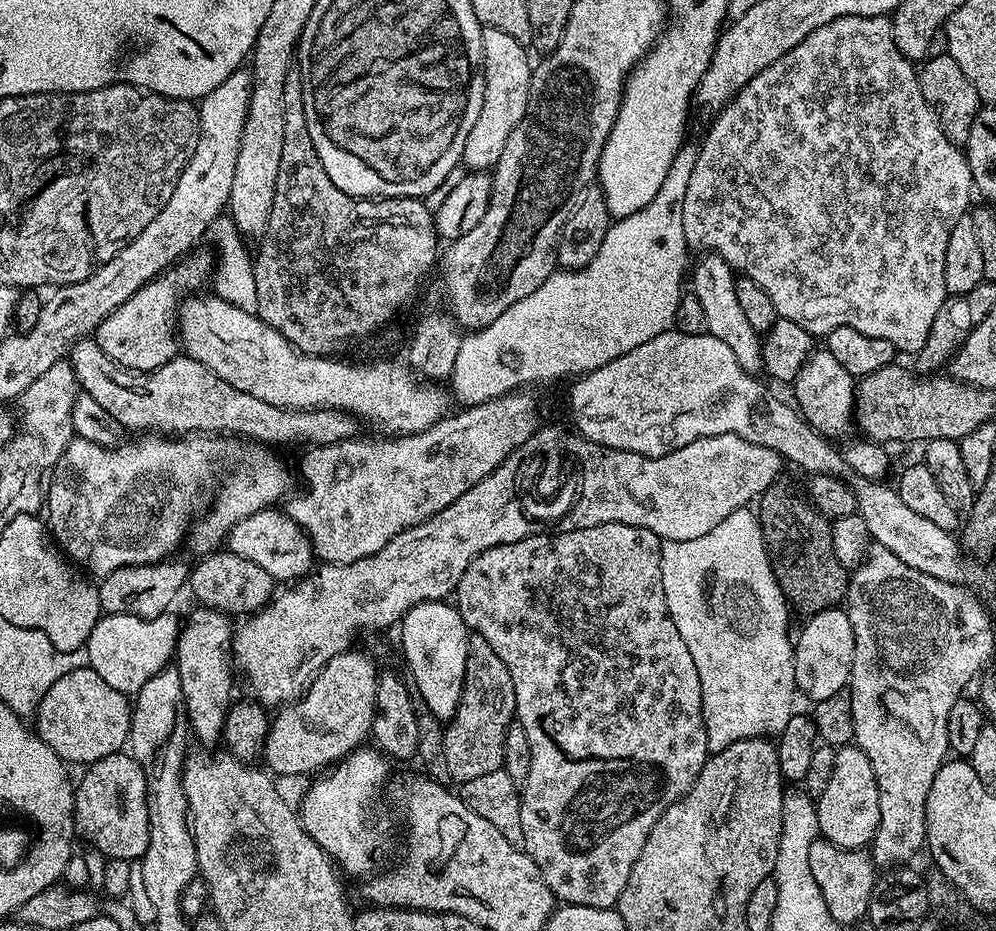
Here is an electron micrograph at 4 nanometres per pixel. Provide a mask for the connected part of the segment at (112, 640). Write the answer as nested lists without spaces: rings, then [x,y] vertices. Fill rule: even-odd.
[[[172,614],[143,620],[137,616],[101,615],[86,645],[89,665],[112,681],[125,694],[135,694],[164,668],[169,667],[176,651],[176,635],[180,632],[178,620]]]

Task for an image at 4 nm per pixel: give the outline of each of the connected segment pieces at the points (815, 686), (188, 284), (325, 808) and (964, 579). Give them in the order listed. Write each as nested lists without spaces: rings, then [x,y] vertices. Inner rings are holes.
[[[838,606],[830,610],[820,611],[809,617],[804,624],[793,643],[792,661],[794,662],[795,684],[797,691],[803,697],[804,695],[809,696],[809,701],[816,703],[833,697],[834,694],[843,691],[849,685],[854,660],[854,632],[847,611]]]
[[[196,250],[183,262],[156,277],[142,290],[138,290],[118,310],[114,310],[96,328],[94,338],[102,350],[114,362],[139,372],[149,372],[178,355],[178,340],[174,333],[178,328],[178,309],[182,303],[179,292],[187,293],[196,290],[204,279],[211,277],[214,272],[214,260],[211,255]]]
[[[361,746],[316,778],[321,780],[309,786],[300,808],[298,804],[300,825],[308,831],[310,838],[314,838],[314,842],[318,842],[318,846],[341,873],[369,877],[388,856],[388,836],[376,813],[380,791],[388,780],[387,763],[389,761],[375,747]]]
[[[853,475],[850,483],[852,491],[856,493],[858,515],[866,522],[869,537],[879,547],[898,554],[906,566],[914,566],[914,570],[922,570],[924,574],[930,574],[942,582],[972,586],[976,580],[976,568],[972,565],[975,563],[966,555],[961,541],[953,533],[942,530],[942,526],[934,526],[934,522],[922,518],[922,514],[910,510],[910,506],[902,502],[899,491],[893,485],[891,488],[888,482]]]

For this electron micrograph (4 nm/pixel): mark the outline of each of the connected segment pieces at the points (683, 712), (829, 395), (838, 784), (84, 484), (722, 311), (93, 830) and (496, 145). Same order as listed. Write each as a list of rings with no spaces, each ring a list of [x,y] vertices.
[[[618,522],[522,538],[518,542],[488,548],[473,558],[454,593],[454,607],[460,611],[466,627],[486,638],[494,654],[506,662],[506,670],[510,670],[516,699],[515,719],[522,730],[526,730],[526,738],[530,741],[530,774],[526,774],[520,797],[523,851],[528,853],[534,866],[538,866],[552,895],[564,904],[615,908],[622,890],[626,890],[626,878],[630,878],[630,870],[634,862],[638,862],[642,846],[646,846],[650,830],[654,830],[658,818],[671,804],[692,789],[710,755],[698,666],[694,666],[694,658],[690,658],[690,650],[686,650],[686,642],[682,642],[674,618],[670,618],[666,594],[662,590],[661,543],[660,537],[650,530]]]
[[[816,350],[808,357],[796,376],[794,404],[811,428],[829,438],[844,435],[847,437],[849,435],[847,432],[854,428],[856,386],[857,381],[834,359],[834,354],[827,350]]]
[[[855,744],[841,745],[834,762],[834,774],[826,790],[815,797],[816,813],[820,836],[843,848],[867,849],[876,837],[880,821],[880,803],[878,802],[878,782],[874,778],[874,766],[865,752]]]
[[[144,434],[133,444],[124,442],[115,447],[73,438],[58,458],[52,485],[46,488],[46,524],[57,545],[77,565],[85,564],[80,566],[93,577],[103,578],[119,568],[158,564],[169,559],[188,528],[188,519],[200,500],[200,492],[210,491],[220,480],[220,485],[212,492],[208,513],[188,532],[189,550],[196,552],[197,557],[206,556],[227,541],[228,532],[242,522],[242,518],[279,505],[279,500],[283,501],[289,495],[292,476],[272,452],[275,451],[271,447],[232,434],[189,434],[179,438]]]
[[[704,254],[697,260],[700,261],[697,262],[696,269],[693,272],[691,269],[690,272],[690,292],[698,298],[698,302],[702,302],[702,310],[706,310],[707,335],[718,338],[718,342],[726,342],[726,346],[730,346],[734,353],[734,358],[738,358],[738,366],[742,366],[742,370],[753,374],[763,373],[762,336],[754,330],[754,326],[750,326],[746,313],[738,302],[738,293],[734,291],[736,276],[732,267],[715,254]]]
[[[121,750],[102,758],[98,762],[87,765],[83,769],[84,777],[75,789],[76,807],[74,824],[96,843],[101,857],[109,860],[139,861],[146,854],[146,846],[150,842],[150,814],[146,806],[146,777],[142,774],[142,766],[127,751]]]
[[[484,28],[482,50],[484,51],[482,110],[478,113],[478,122],[474,122],[470,134],[466,137],[462,161],[463,167],[473,172],[488,172],[495,169],[502,154],[502,146],[506,146],[506,138],[510,138],[514,126],[518,126],[518,122],[522,122],[526,114],[534,67],[533,61],[528,61],[529,49],[502,30]]]

